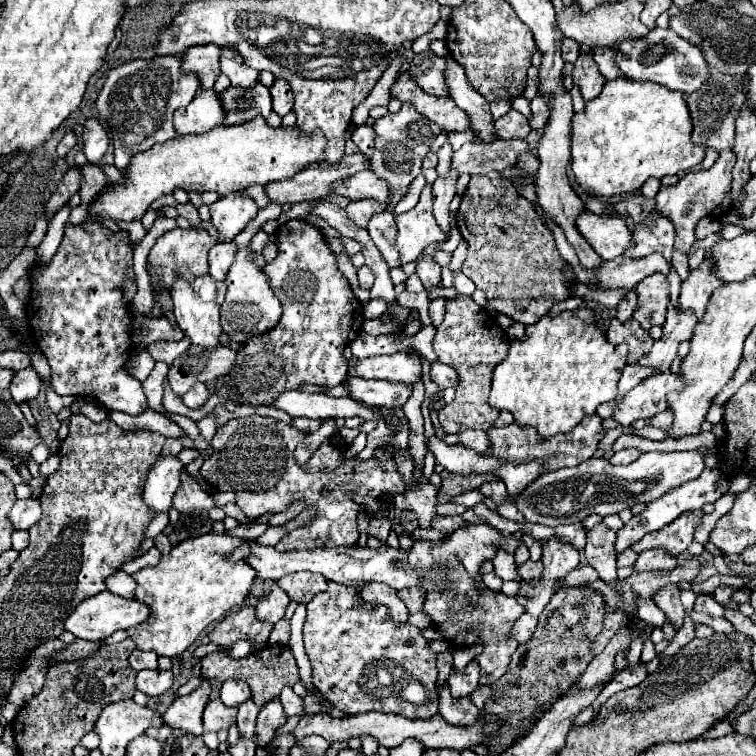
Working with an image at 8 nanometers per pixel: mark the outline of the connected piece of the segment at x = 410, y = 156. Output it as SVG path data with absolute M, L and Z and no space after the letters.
M402 104L400 112L378 118L372 128L376 132L376 150L372 154L372 172L376 172L376 176L382 176L384 180L388 180L388 184L392 188L390 206L396 206L396 202L408 192L410 182L420 174L422 158L430 152L432 140L444 130L436 128L436 124L424 118L414 108L414 104Z

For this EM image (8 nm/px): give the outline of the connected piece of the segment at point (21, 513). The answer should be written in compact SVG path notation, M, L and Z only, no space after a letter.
M28 498L28 500L16 500L12 512L8 518L12 520L16 530L28 530L32 524L36 524L42 516L40 500L38 498Z

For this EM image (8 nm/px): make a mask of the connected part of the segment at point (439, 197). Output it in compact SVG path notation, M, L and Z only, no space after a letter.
M448 172L446 178L436 178L436 182L432 184L432 196L434 196L434 218L440 226L440 230L444 234L450 234L452 226L450 226L450 210L448 204L450 200L456 196L456 172Z

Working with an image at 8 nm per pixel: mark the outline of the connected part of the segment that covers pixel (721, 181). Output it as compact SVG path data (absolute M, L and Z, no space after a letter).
M720 152L718 160L714 162L714 166L710 170L690 172L682 180L678 180L678 184L664 186L658 190L658 194L654 196L654 202L656 202L654 210L658 210L660 216L668 218L674 224L674 228L676 228L675 250L688 253L696 240L694 226L700 218L704 218L704 216L720 218L722 214L726 214L732 208L732 200L728 200L728 184L732 180L734 162L736 162L734 152Z

